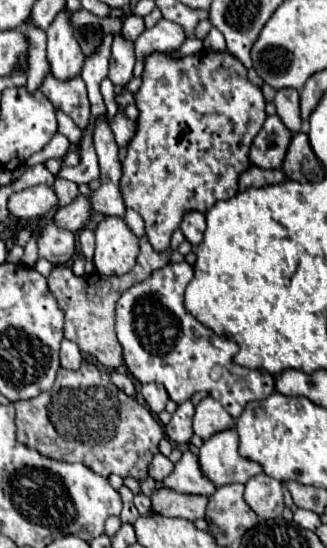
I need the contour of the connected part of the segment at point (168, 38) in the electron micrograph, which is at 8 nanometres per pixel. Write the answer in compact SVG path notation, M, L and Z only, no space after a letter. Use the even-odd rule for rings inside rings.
M161 18L153 28L145 30L135 40L135 52L137 52L137 64L133 70L135 78L141 78L143 74L143 54L151 52L171 52L181 48L181 44L187 40L187 34L181 24L175 24L171 20Z

